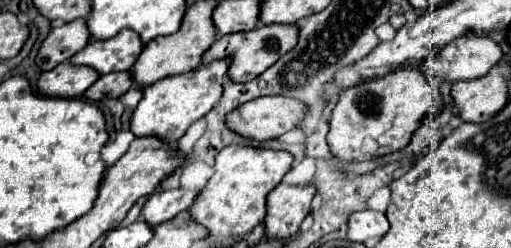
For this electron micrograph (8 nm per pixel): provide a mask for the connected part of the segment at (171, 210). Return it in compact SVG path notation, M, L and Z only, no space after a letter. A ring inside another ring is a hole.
M184 188L154 192L154 194L146 200L146 204L144 204L144 208L142 208L142 218L144 218L150 226L168 222L168 220L172 220L176 214L188 210L190 204L194 202L194 196L196 196L196 194L198 194L198 192L190 192L190 190L184 190Z

